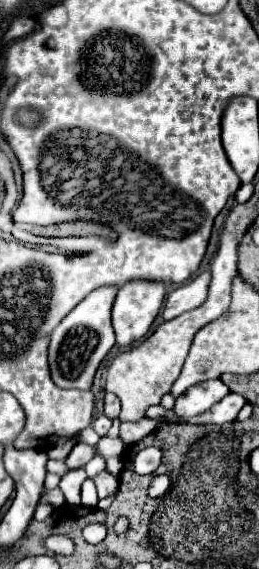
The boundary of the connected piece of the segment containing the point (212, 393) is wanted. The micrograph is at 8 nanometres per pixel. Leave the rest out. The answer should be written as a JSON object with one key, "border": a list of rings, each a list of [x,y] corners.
{"border":[[[220,379],[202,381],[202,383],[192,385],[186,393],[182,393],[176,399],[174,411],[180,417],[190,417],[190,415],[202,413],[202,411],[210,409],[214,403],[218,403],[220,399],[224,399],[228,393],[230,393],[230,389]]]}

